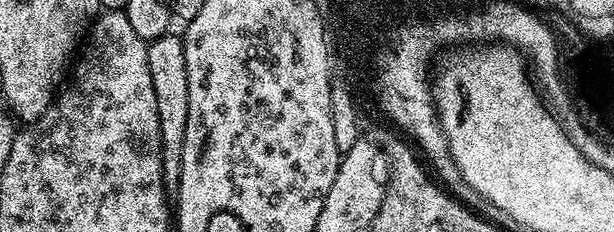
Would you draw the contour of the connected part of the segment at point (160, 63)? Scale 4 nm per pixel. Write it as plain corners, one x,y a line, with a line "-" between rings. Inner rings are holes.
169,34
148,44
150,82
154,82
154,98
158,101
158,130
162,130
162,174
164,189
169,194
180,191
182,150
186,134
186,118
190,114
190,82
186,79
186,50
179,35

